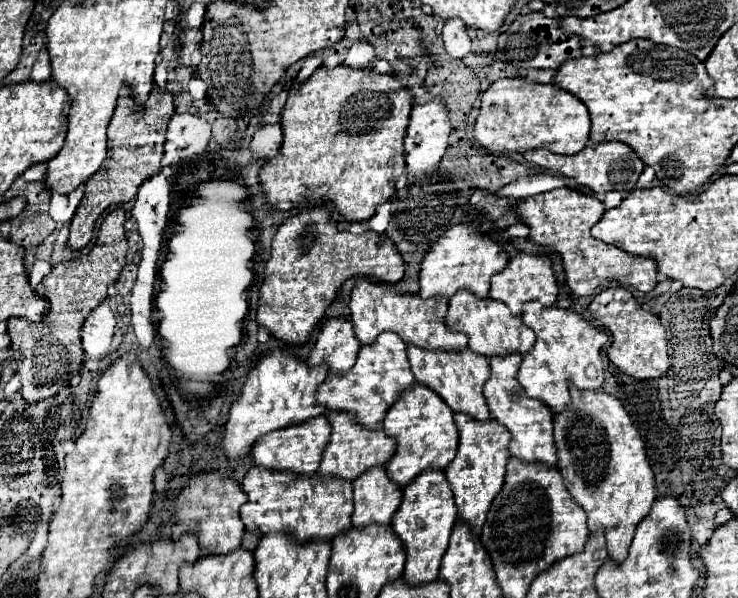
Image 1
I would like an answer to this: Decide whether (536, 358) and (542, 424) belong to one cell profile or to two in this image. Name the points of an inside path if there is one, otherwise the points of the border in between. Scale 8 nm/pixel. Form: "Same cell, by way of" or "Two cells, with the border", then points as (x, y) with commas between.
Two cells, with the border (523, 356), (523, 361), (517, 373), (517, 381), (523, 386), (525, 393), (529, 397), (542, 401), (554, 413)

